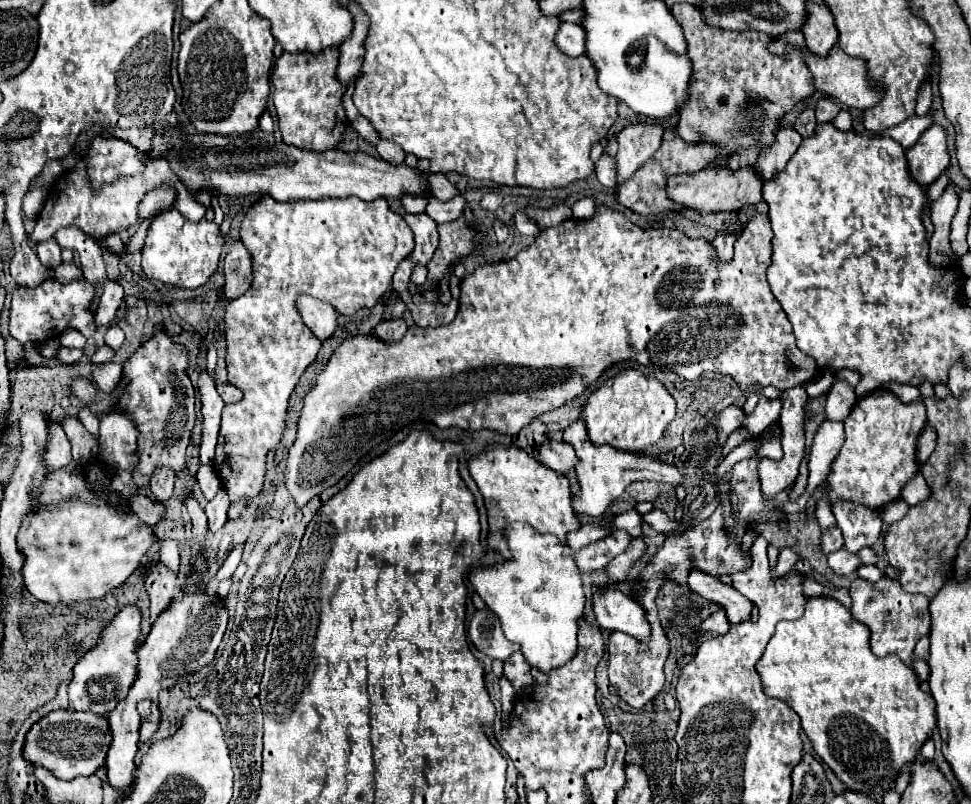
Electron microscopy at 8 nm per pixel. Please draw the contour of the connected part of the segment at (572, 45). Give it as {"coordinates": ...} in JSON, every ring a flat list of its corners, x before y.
{"coordinates":[[561,23,555,33,555,45,567,57,573,57,573,53,585,53,583,27,575,23]]}

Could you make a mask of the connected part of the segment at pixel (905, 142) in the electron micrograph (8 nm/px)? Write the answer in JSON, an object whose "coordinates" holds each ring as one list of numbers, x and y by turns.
{"coordinates":[[927,113,925,117,909,117,907,121,903,121,903,123,899,123,899,125,895,125,895,127,889,127,889,129,885,129,885,133,891,137,891,139,895,139,895,141,899,141,899,145,903,147,903,149,909,149,919,137,921,137,921,133,931,125,931,113]]}

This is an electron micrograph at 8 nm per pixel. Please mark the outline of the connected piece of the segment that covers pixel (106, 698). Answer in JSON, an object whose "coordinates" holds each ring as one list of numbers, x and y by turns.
{"coordinates":[[135,605,123,607,101,631,99,641,93,649,83,655,83,659,75,665,73,681,69,683,69,699,71,709,75,711,91,711,97,715,107,715,115,709,119,699,125,699,131,685,137,679,137,649,141,635,141,613]]}

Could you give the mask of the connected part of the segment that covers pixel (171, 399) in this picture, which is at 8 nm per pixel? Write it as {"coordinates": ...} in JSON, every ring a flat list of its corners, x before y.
{"coordinates":[[157,329,155,337,143,343,135,355,123,363,123,381,127,383,119,397,119,407,139,425,139,465,133,471,133,479,139,487,149,485,151,473,157,465,169,465,175,473,185,467,185,449,191,441,195,425,195,389,185,373,187,353,181,345,175,345,163,329]]}

